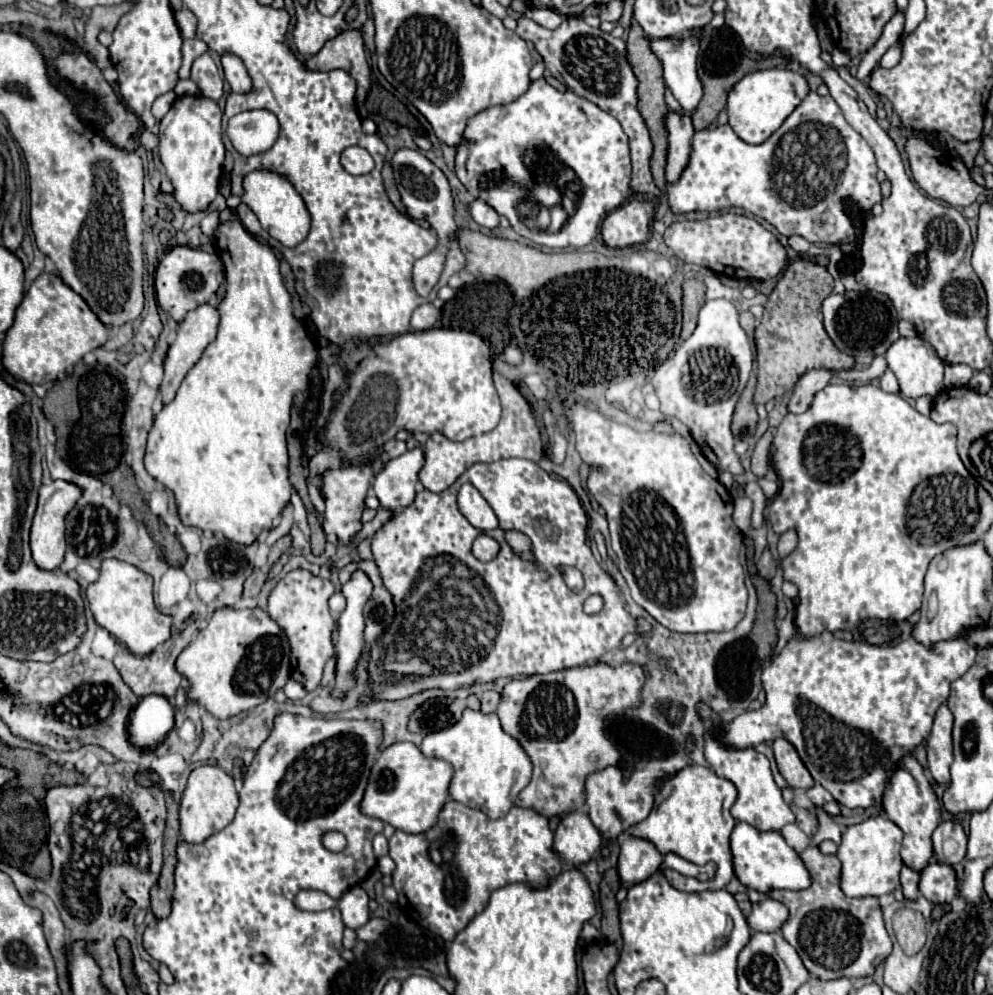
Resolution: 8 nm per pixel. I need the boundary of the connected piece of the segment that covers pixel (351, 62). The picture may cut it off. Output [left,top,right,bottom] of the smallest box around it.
[304,30,370,104]

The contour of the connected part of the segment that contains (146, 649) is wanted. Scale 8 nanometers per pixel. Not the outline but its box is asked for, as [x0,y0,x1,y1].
[86,560,170,656]

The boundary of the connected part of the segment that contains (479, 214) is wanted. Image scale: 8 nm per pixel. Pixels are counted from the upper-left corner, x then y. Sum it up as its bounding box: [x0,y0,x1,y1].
[468,200,500,228]

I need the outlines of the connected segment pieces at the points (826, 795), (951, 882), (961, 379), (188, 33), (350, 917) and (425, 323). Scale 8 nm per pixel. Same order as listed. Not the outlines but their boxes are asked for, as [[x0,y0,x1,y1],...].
[[806,784,832,808],[920,864,958,904],[944,364,972,386],[176,8,196,38],[336,886,370,930],[412,304,440,330]]

